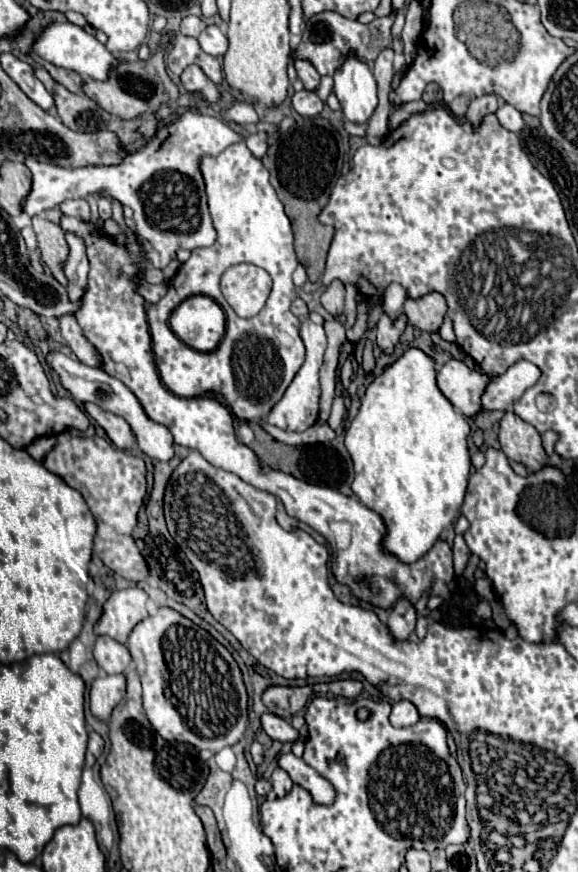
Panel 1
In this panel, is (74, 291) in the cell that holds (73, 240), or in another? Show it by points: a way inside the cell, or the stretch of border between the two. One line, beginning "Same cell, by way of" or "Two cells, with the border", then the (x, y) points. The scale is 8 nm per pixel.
Same cell, by way of (71, 270)

